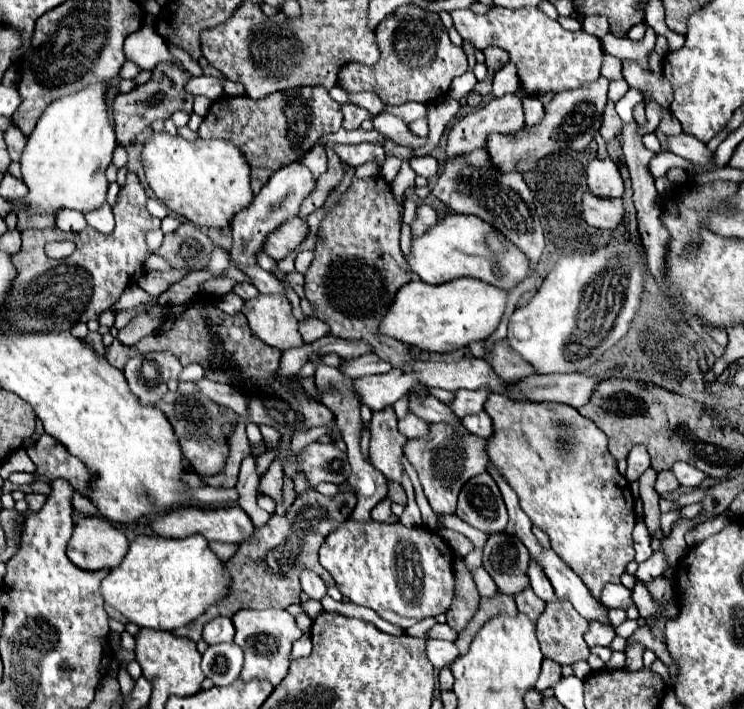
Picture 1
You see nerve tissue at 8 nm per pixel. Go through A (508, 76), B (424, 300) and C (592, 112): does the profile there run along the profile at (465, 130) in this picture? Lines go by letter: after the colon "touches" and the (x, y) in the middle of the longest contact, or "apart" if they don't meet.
A: touches (505, 95)
B: apart
C: touches (501, 133)

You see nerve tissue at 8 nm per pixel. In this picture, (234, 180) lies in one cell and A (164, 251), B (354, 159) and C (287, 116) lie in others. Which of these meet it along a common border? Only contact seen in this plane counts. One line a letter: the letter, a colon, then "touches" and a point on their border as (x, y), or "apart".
A: touches (195, 224)
B: apart
C: touches (240, 152)

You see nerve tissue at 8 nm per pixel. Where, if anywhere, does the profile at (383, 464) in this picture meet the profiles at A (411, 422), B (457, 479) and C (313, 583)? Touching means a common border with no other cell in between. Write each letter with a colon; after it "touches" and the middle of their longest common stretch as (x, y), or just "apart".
A: touches (400, 431)
B: touches (403, 446)
C: apart

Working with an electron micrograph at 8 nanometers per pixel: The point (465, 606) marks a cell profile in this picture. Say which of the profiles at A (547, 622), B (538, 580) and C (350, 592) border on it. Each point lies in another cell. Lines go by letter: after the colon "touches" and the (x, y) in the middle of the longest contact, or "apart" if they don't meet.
A: apart
B: apart
C: touches (454, 586)

